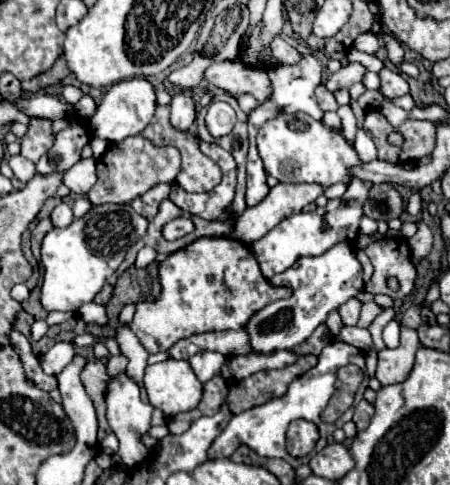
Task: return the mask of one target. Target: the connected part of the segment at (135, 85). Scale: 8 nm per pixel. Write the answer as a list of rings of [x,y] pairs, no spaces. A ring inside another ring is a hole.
[[[146,78],[122,80],[104,94],[104,98],[96,110],[96,116],[90,118],[90,128],[92,128],[92,134],[98,138],[106,138],[110,142],[120,142],[128,136],[140,134],[152,120],[154,110],[156,110],[154,86]]]

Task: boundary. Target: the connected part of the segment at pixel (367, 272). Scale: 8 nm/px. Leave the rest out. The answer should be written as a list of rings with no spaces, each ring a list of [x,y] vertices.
[[[356,250],[356,258],[358,258],[358,260],[360,260],[360,264],[362,264],[363,280],[366,284],[372,277],[374,271],[373,266],[370,264],[368,256],[366,256],[362,250]]]

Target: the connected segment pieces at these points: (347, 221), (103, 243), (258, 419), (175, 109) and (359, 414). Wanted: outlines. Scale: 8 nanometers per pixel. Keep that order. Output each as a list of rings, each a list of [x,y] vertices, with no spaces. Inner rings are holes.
[[[354,178],[348,184],[348,190],[344,192],[342,198],[328,200],[324,208],[316,208],[314,212],[298,212],[290,216],[282,220],[274,230],[270,230],[266,236],[262,236],[258,242],[254,242],[250,250],[256,254],[262,274],[266,278],[272,278],[274,274],[280,274],[286,268],[290,268],[300,256],[318,256],[342,240],[354,240],[358,236],[360,218],[364,216],[362,206],[368,200],[370,188],[372,188],[370,182]]]
[[[102,204],[92,206],[88,214],[70,226],[48,232],[42,242],[42,264],[46,270],[40,294],[42,306],[48,312],[76,312],[82,304],[92,302],[108,276],[122,264],[128,248],[146,234],[146,228],[148,220],[136,214],[130,204]]]
[[[330,342],[328,346],[324,346],[324,350],[318,356],[318,364],[314,368],[310,368],[308,372],[304,372],[302,376],[298,376],[294,382],[290,382],[290,386],[288,386],[288,390],[286,390],[286,394],[282,398],[272,398],[270,402],[266,402],[262,406],[254,406],[254,408],[250,408],[246,412],[240,412],[236,416],[232,416],[232,420],[228,422],[228,426],[222,430],[222,434],[210,446],[208,458],[210,460],[214,460],[214,458],[228,458],[228,456],[232,456],[232,452],[240,444],[246,444],[246,446],[250,446],[260,456],[284,458],[292,468],[298,468],[300,464],[306,464],[308,456],[304,456],[304,458],[292,458],[286,452],[284,442],[286,442],[288,424],[290,424],[290,420],[304,418],[308,422],[314,422],[318,426],[320,434],[328,436],[328,434],[334,432],[334,426],[332,424],[324,424],[320,420],[320,414],[326,408],[326,404],[328,404],[328,400],[330,400],[330,396],[334,392],[334,382],[336,382],[338,368],[342,368],[346,364],[356,364],[362,370],[366,370],[364,352],[358,350],[358,348],[354,348],[354,346],[350,346],[350,344],[344,344],[344,342]]]
[[[182,92],[174,94],[174,98],[170,102],[170,108],[172,108],[170,122],[172,122],[174,128],[188,130],[194,124],[194,120],[196,120],[196,104],[194,104],[192,96],[182,94]]]
[[[362,400],[362,402],[354,408],[354,418],[352,418],[352,422],[356,424],[356,428],[358,428],[360,432],[368,428],[368,422],[372,420],[372,414],[374,414],[374,406],[372,406],[370,402],[366,402],[366,400]]]

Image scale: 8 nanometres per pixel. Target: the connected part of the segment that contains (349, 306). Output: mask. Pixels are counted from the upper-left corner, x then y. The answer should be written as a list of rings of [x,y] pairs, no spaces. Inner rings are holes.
[[[350,298],[344,306],[338,308],[340,316],[342,316],[342,322],[346,326],[356,326],[358,322],[358,316],[360,316],[360,308],[362,308],[362,302],[358,298]]]

